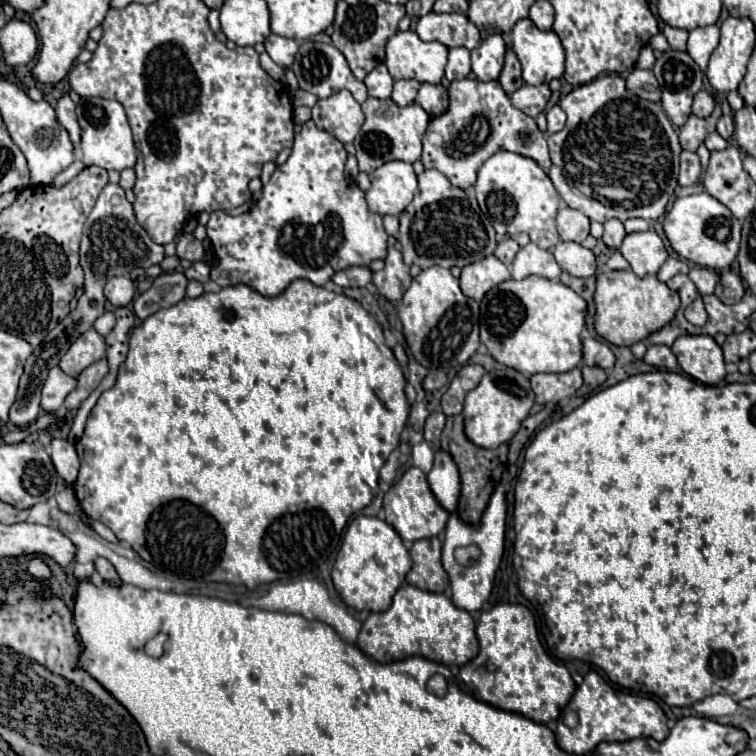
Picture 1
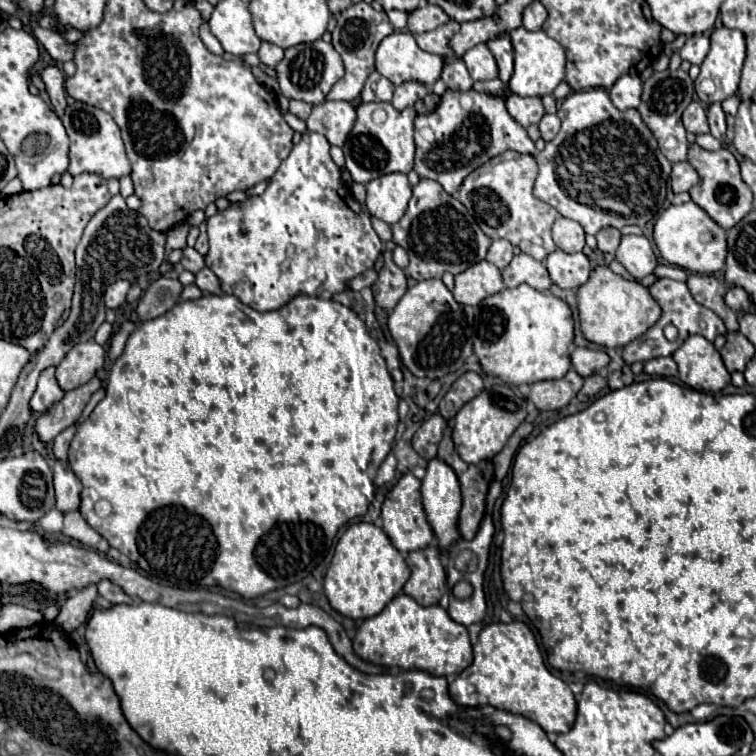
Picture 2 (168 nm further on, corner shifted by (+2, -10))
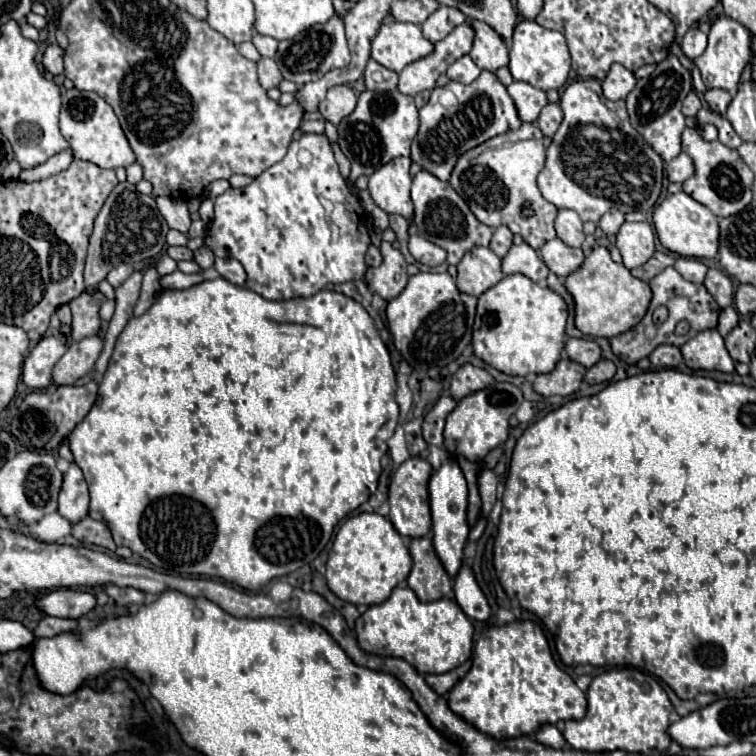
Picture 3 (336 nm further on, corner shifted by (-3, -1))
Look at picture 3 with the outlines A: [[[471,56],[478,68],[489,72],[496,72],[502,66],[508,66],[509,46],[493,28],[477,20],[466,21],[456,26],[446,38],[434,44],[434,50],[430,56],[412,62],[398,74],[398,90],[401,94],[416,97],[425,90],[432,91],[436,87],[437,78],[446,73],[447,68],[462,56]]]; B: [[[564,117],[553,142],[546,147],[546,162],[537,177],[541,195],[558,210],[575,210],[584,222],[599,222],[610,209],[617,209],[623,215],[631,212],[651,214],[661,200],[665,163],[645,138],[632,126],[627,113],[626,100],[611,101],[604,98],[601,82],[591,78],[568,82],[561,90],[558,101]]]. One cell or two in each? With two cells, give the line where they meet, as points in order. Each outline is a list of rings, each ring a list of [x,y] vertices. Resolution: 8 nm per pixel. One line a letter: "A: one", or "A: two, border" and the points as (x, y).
A: two, border (471, 21), (474, 39), (468, 55)
B: one

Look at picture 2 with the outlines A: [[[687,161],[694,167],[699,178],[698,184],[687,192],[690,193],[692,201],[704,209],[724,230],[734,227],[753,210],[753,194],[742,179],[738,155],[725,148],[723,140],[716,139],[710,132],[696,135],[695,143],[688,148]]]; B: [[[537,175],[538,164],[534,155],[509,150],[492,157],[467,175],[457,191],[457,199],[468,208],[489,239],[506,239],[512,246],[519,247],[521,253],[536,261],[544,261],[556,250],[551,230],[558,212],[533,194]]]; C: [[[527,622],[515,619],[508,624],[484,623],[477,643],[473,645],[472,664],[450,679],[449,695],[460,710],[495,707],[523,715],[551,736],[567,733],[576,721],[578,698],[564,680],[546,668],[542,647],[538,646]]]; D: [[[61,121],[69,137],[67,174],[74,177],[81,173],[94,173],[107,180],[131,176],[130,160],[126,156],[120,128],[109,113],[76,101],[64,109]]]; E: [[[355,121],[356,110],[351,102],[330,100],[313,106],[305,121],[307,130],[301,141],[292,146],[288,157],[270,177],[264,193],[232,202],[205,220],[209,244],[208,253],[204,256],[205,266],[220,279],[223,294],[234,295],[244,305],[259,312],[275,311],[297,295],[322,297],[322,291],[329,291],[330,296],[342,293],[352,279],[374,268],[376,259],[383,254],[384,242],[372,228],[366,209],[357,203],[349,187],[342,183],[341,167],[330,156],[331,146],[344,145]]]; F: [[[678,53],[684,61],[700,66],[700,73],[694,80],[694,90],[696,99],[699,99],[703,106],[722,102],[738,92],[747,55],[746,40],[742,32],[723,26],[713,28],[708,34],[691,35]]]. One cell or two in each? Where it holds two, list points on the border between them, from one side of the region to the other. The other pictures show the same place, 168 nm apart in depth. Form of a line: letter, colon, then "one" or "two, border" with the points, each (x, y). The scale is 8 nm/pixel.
A: two, border (695, 143), (707, 150), (717, 150), (723, 144)
B: one
C: one
D: one
E: two, border (307, 130), (319, 132), (331, 145)
F: two, border (708, 34), (709, 46), (700, 65)

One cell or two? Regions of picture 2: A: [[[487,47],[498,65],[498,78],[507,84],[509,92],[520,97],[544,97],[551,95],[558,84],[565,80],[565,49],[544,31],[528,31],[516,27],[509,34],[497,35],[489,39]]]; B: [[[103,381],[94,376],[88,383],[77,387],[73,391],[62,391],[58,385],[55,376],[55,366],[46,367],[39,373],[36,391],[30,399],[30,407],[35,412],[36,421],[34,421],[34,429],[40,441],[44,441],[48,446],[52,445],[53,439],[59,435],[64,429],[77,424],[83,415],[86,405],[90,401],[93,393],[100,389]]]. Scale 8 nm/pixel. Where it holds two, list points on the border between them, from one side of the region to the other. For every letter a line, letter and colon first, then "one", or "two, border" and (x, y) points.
A: two, border (509, 34), (513, 51), (513, 70), (507, 80), (507, 84)
B: two, border (64, 391), (63, 395), (56, 402), (36, 415)

